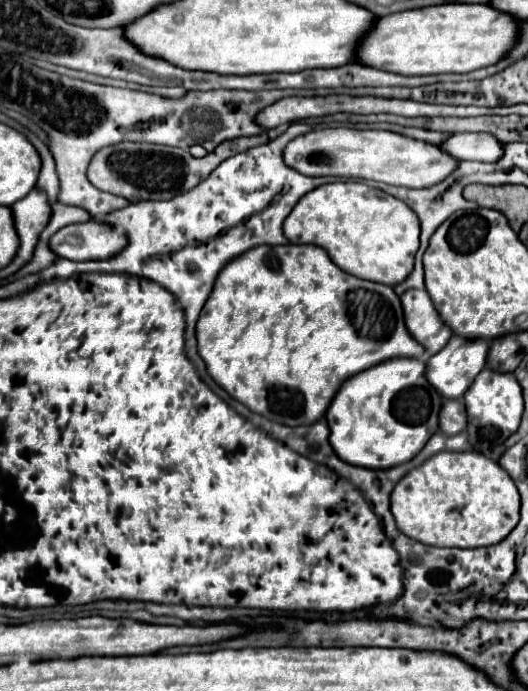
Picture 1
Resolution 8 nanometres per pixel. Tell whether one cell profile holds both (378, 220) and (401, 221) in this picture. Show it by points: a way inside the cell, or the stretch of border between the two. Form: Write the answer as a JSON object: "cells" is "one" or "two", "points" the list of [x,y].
{"cells":"one","points":[[390,221]]}

